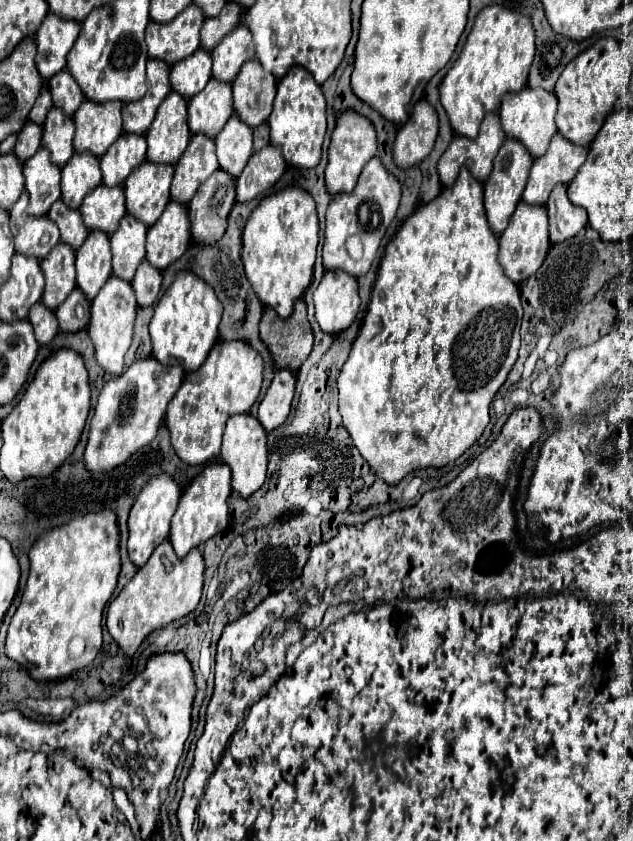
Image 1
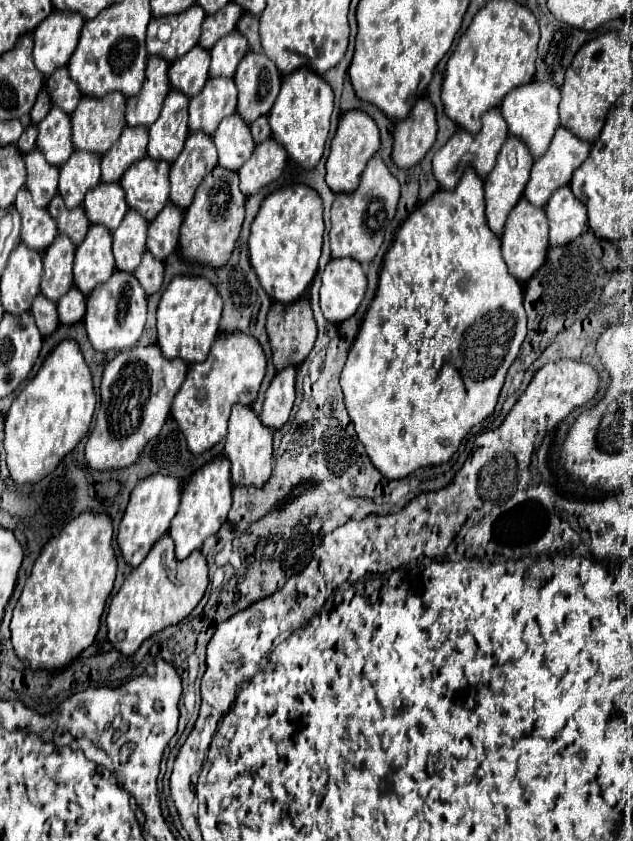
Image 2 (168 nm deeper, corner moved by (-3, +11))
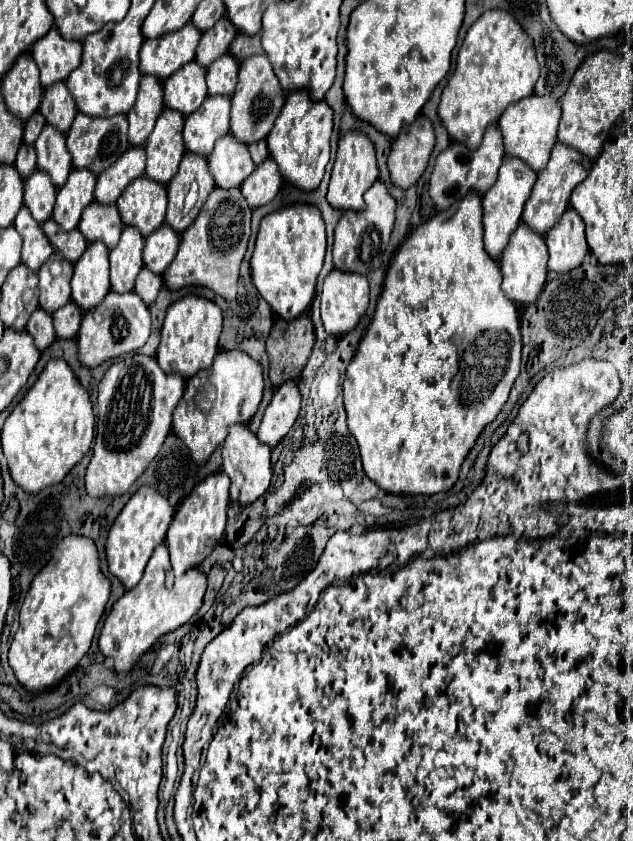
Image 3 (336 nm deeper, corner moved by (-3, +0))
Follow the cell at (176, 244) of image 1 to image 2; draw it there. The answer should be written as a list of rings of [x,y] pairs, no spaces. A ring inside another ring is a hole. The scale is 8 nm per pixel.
[[[167,203],[163,211],[149,223],[149,233],[147,233],[147,249],[157,257],[157,259],[167,259],[171,253],[177,251],[177,241],[179,241],[179,227],[183,223],[183,211]]]

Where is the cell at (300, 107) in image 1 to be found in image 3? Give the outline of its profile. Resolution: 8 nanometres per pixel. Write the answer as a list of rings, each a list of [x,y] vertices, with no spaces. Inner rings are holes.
[[[295,90],[287,96],[281,116],[277,116],[273,130],[267,136],[269,154],[277,160],[281,174],[301,190],[319,186],[325,166],[329,162],[329,138],[333,130],[333,110],[325,100],[313,100],[309,92]]]

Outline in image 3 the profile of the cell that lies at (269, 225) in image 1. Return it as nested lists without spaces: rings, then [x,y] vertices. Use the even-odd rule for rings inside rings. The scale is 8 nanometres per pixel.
[[[289,204],[283,206],[271,214],[267,214],[261,220],[257,240],[255,240],[255,250],[251,256],[251,278],[255,288],[259,290],[261,298],[267,300],[271,310],[281,316],[283,320],[293,320],[299,314],[307,310],[315,296],[315,282],[317,276],[323,268],[323,258],[325,258],[325,222],[321,218],[321,212],[311,206],[311,204]]]

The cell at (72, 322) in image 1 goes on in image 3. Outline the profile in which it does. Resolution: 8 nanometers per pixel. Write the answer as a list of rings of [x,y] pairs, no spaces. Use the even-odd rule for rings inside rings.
[[[69,302],[57,312],[53,312],[53,324],[55,324],[57,338],[75,338],[79,332],[81,318],[83,318],[83,312],[75,302]]]

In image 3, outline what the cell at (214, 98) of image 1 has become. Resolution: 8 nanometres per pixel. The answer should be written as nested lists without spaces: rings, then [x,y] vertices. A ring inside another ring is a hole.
[[[207,96],[205,102],[185,118],[183,140],[189,152],[209,156],[215,140],[229,132],[231,96]]]

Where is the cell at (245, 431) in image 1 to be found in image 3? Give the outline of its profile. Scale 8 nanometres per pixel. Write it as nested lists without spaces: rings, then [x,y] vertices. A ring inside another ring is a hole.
[[[233,424],[223,442],[223,472],[231,480],[231,498],[241,504],[251,504],[261,498],[271,482],[271,448],[259,442],[257,434],[253,434],[247,424]]]

